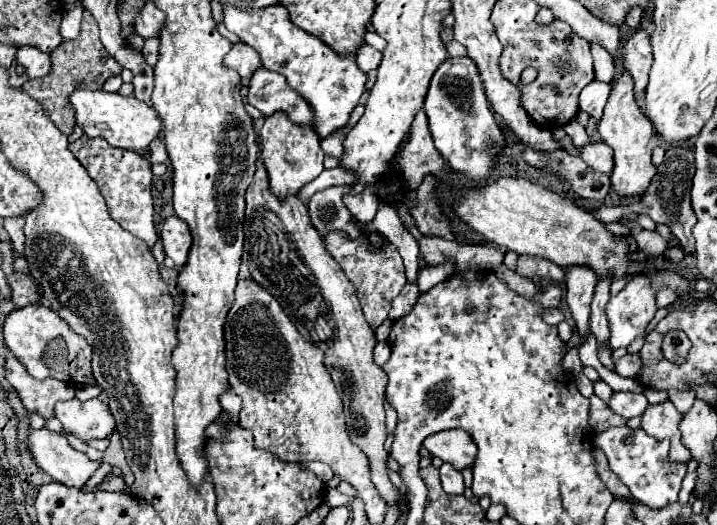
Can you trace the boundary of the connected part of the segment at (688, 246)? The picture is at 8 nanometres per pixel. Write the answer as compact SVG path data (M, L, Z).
M669 147L665 153L665 161L657 167L657 173L651 179L645 195L641 195L637 203L633 203L633 213L647 213L655 223L667 225L671 229L671 235L679 239L679 245L687 255L695 253L695 239L691 235L691 229L697 223L697 217L691 209L691 199L689 199L689 187L691 187L693 173L695 173L693 151Z

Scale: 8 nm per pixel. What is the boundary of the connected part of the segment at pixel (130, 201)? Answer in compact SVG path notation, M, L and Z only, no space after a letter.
M83 135L75 143L69 145L73 155L83 163L83 167L89 171L91 179L99 185L101 195L107 201L107 207L113 215L113 219L127 229L129 233L137 233L149 247L157 241L157 231L153 225L153 197L151 197L151 161L135 151L125 151L111 147L105 139L95 137L89 139Z

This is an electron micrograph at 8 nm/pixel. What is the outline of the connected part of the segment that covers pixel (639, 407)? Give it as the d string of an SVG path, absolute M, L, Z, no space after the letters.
M619 391L619 393L613 393L613 399L607 401L607 407L625 419L631 419L631 417L643 415L643 411L649 407L649 403L643 393Z

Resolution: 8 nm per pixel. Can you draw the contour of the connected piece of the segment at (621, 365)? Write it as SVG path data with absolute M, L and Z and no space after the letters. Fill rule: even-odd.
M627 353L623 355L621 359L615 361L615 371L621 375L621 377L637 377L637 369L641 367L641 359L639 359L639 353Z

